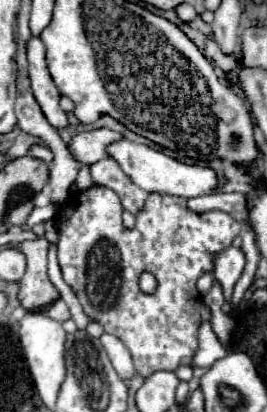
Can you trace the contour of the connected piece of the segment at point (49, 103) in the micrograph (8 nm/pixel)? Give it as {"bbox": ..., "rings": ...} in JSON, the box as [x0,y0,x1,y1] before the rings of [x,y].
{"bbox":[26,37,68,129],"rings":[[[32,37],[26,45],[26,53],[28,53],[28,71],[30,71],[30,83],[32,83],[32,93],[34,99],[38,101],[44,117],[48,119],[48,123],[56,129],[62,129],[68,125],[66,113],[60,109],[58,105],[58,89],[46,69],[46,49],[44,43],[40,41],[40,37]]]}

